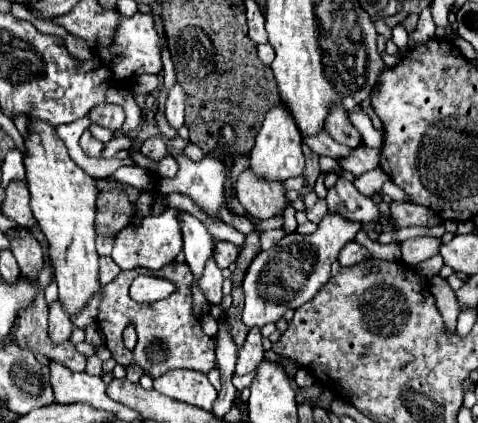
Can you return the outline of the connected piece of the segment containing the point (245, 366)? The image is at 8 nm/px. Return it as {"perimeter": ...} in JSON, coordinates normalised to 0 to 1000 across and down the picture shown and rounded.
{"perimeter":[[[525,775],[517,799],[513,799],[513,813],[508,823],[500,827],[500,851],[496,851],[496,875],[492,884],[508,889],[517,879],[529,879],[542,856],[550,851],[550,818],[546,818],[546,790],[542,790],[542,775]]]}

